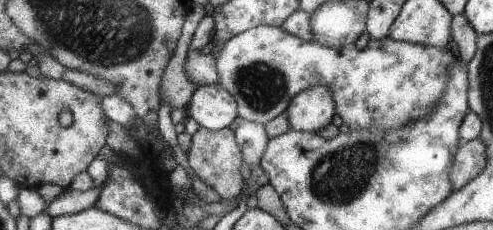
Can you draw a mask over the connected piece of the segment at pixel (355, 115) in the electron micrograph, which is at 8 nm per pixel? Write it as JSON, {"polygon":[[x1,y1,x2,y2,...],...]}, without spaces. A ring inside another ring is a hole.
{"polygon":[[254,26,230,38,212,55,216,60,219,85,237,100,238,115,247,122,265,124,274,119,299,92,314,86,325,86,333,99,335,113,350,130,365,130,380,127,384,131,406,126,426,118,441,101,444,92,444,67,454,61,448,49,426,44,393,40,390,36,370,38,361,50,350,47,326,47,322,43,304,41,285,32,281,26]]}

